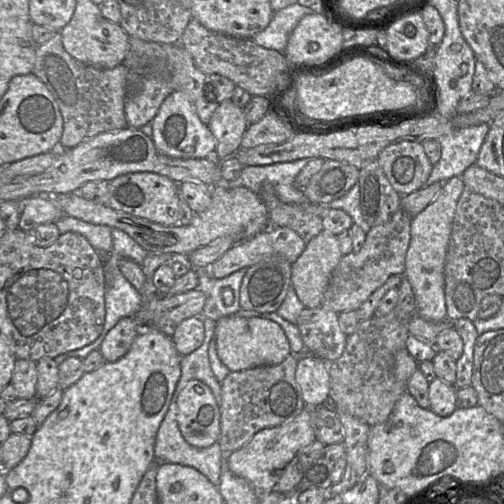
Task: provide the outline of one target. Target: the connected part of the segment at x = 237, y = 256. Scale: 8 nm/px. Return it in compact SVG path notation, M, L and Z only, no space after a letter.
M269 226L253 237L234 244L209 266L208 271L219 279L270 256L282 256L292 264L305 246L304 240L291 228Z

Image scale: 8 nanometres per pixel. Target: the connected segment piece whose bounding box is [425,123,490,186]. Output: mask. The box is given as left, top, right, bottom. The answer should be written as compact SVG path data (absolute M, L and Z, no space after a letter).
M483 123L460 128L441 136L438 139L441 145L441 158L433 165L425 186L462 176L467 168L476 163L489 128L490 124Z

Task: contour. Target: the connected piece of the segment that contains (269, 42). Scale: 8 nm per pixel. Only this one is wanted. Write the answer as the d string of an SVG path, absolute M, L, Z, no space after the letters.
M298 3L273 13L268 26L251 39L257 45L284 53L290 33L305 15L315 13L314 9Z

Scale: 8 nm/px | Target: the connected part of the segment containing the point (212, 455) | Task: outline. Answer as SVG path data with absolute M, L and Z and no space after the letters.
M177 399L168 410L158 428L154 457L164 462L189 466L205 475L216 487L220 484L220 471L225 455L217 441L207 448L189 445L177 424Z

